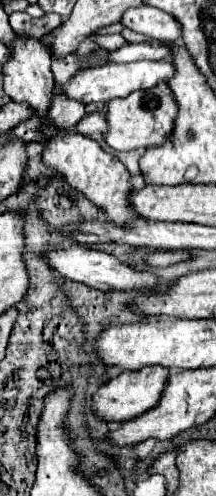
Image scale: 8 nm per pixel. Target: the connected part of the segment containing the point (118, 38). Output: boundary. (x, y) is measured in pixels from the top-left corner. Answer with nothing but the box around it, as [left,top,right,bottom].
[90,35,126,51]

